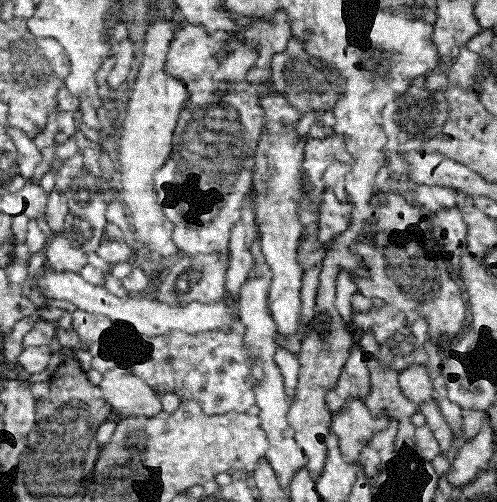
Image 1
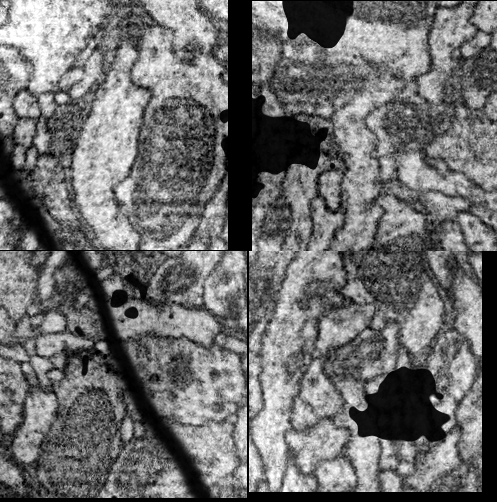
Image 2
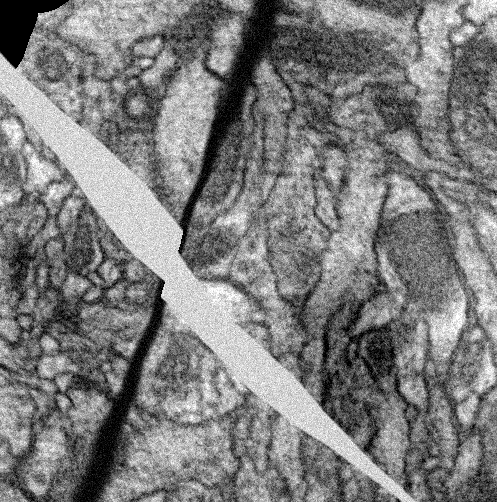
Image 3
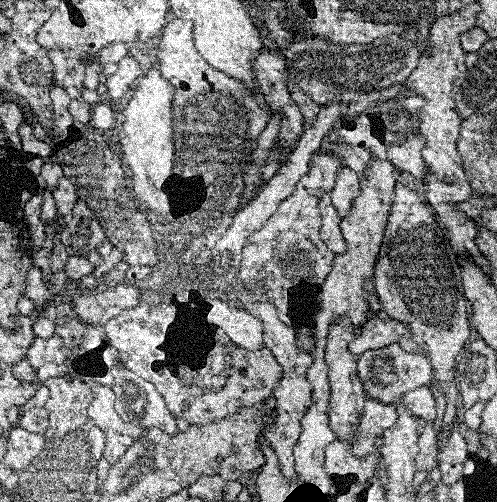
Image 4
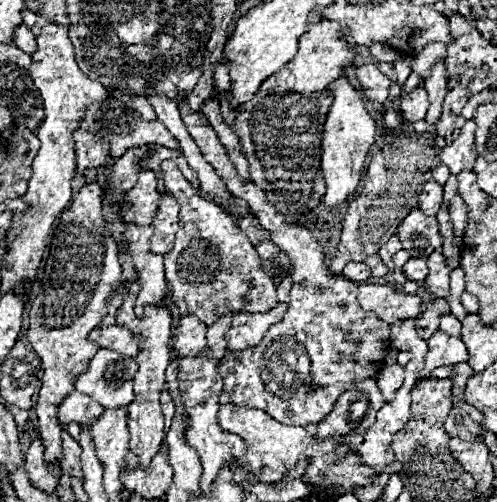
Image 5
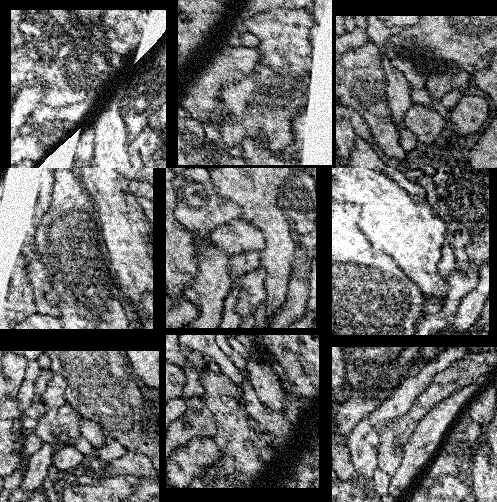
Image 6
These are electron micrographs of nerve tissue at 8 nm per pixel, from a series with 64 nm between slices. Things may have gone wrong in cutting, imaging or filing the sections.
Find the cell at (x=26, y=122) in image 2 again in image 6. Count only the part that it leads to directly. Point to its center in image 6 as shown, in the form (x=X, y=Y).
(x=425, y=122)

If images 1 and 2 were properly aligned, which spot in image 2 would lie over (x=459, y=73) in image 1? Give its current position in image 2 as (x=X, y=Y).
(x=456, y=77)

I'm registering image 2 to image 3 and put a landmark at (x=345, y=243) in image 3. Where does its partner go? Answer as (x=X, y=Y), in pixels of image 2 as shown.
(x=314, y=264)

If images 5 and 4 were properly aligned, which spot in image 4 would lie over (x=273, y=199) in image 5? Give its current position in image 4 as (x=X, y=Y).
(x=223, y=199)

